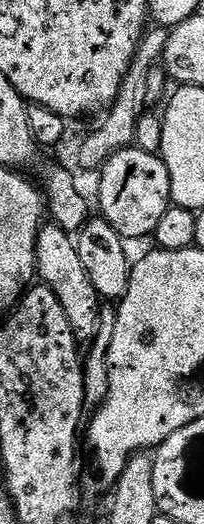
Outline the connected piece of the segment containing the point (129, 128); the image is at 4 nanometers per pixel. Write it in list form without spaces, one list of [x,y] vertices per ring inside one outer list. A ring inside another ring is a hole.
[[[153,26],[142,37],[141,44],[136,50],[135,58],[132,59],[132,64],[124,78],[124,84],[120,88],[120,94],[108,111],[107,115],[109,116],[104,120],[101,128],[87,135],[79,146],[77,152],[79,170],[98,171],[115,152],[119,151],[119,149],[128,148],[133,144],[135,126],[142,113],[147,110],[150,101],[147,96],[149,72],[164,57],[169,33],[170,31],[166,28]]]

